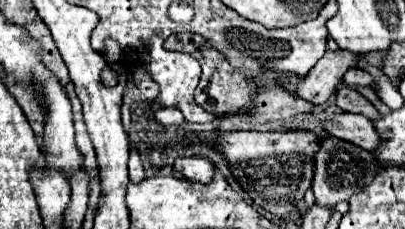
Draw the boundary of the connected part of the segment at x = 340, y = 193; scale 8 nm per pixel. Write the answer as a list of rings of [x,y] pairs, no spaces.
[[[322,137],[316,157],[314,157],[314,197],[316,201],[322,201],[322,205],[330,205],[334,207],[338,201],[350,199],[354,193],[358,193],[358,189],[364,189],[366,185],[370,185],[370,181],[382,171],[384,167],[376,161],[374,153],[350,143],[350,141],[342,141],[338,137]]]

